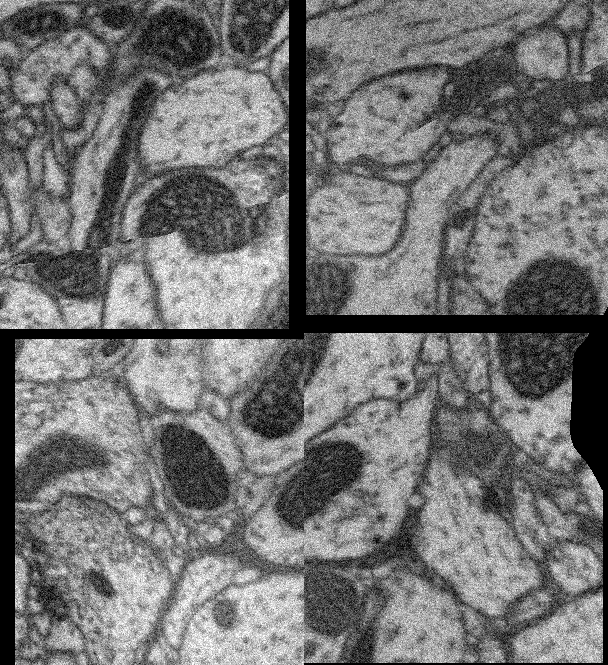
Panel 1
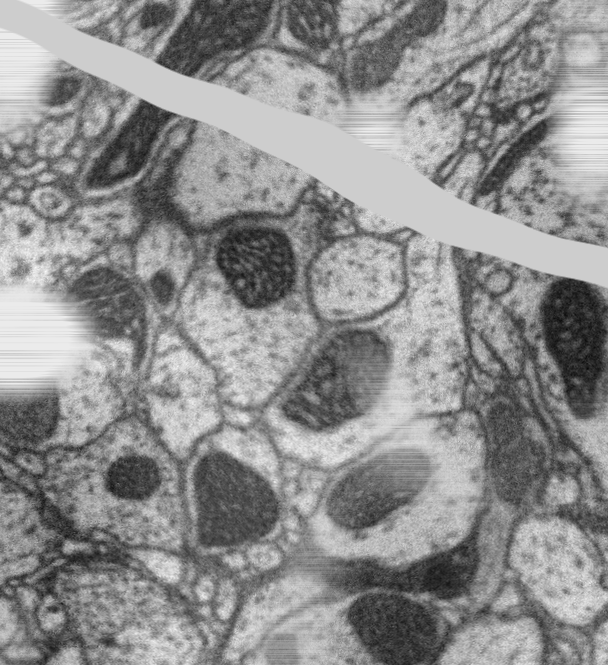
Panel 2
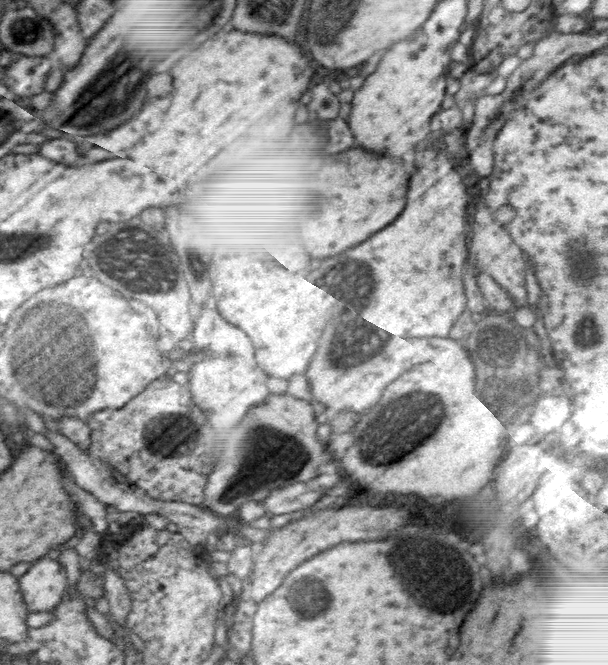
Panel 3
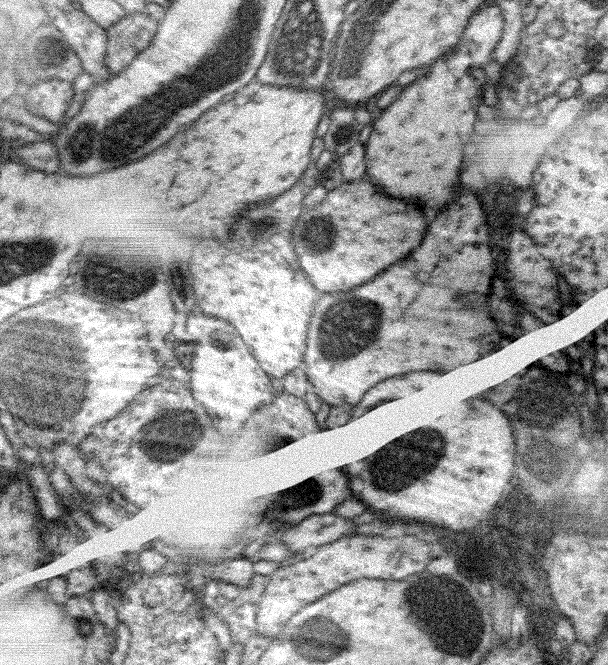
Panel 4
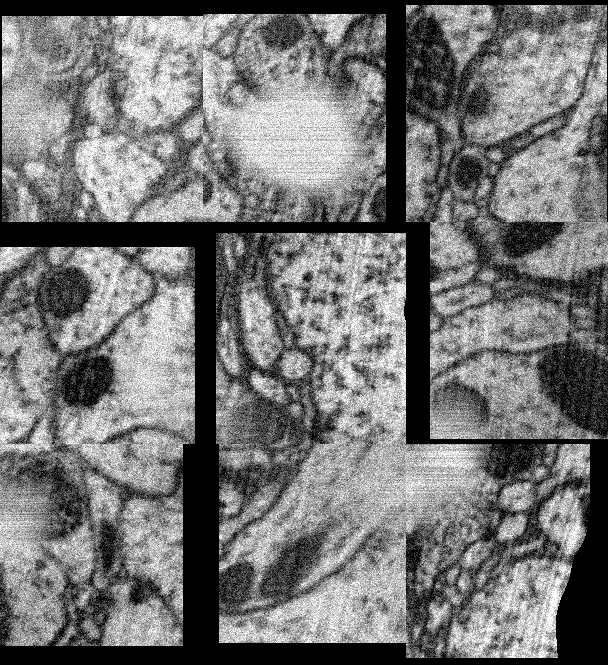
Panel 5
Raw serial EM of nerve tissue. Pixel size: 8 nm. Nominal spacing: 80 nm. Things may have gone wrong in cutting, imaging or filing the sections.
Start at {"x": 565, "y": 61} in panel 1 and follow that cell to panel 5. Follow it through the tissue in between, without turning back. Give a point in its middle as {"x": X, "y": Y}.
{"x": 519, "y": 497}

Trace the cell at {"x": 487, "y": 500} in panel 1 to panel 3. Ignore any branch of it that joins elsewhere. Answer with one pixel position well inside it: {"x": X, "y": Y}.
{"x": 578, "y": 528}

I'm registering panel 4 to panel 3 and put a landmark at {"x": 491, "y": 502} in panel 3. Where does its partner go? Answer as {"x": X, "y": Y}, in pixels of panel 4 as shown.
{"x": 500, "y": 543}

